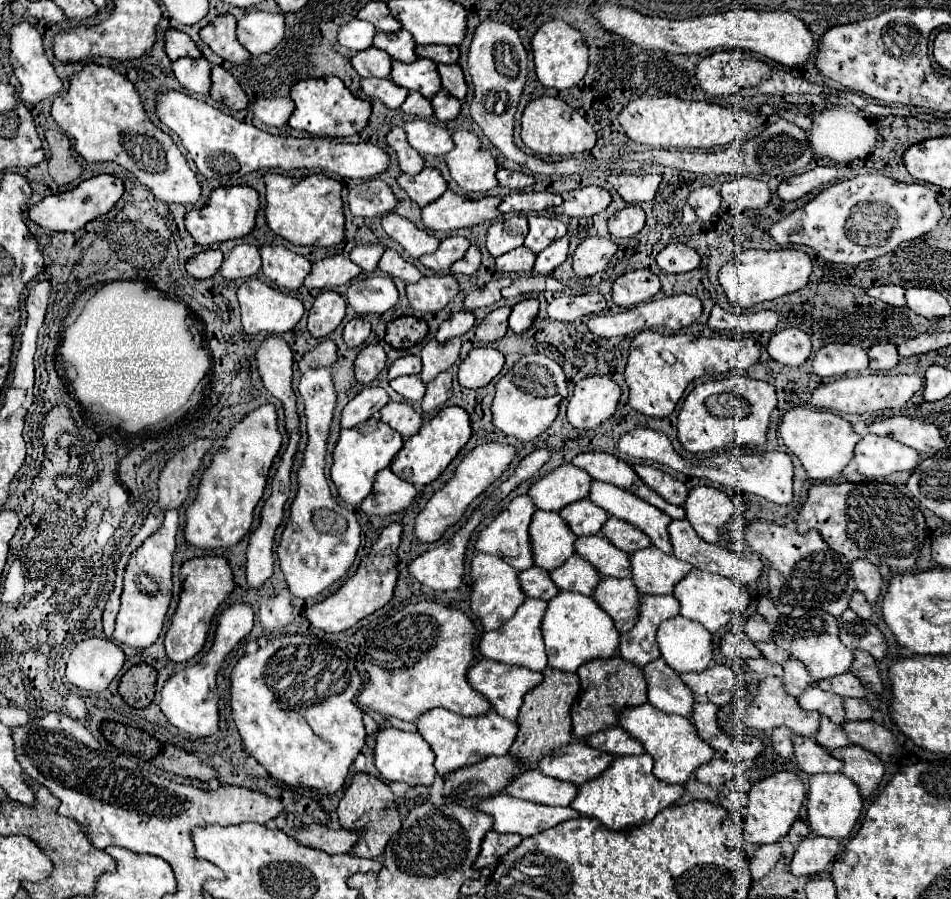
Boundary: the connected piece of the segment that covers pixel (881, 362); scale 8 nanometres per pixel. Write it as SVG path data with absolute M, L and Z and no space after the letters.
M893 343L873 345L867 353L869 353L869 367L875 371L893 369L899 361L899 353L897 353L897 347Z

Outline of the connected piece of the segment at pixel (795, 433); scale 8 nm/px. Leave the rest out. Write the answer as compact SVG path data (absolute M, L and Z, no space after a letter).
M791 409L783 415L779 433L783 443L789 447L793 455L799 457L801 465L805 467L807 475L811 479L833 479L841 475L841 471L847 467L847 463L853 459L853 449L859 443L861 435L857 435L849 421L843 417L831 413L831 411L819 411L819 409Z

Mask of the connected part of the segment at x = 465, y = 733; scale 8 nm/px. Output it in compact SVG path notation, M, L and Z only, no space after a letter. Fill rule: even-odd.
M431 709L417 719L417 729L437 755L435 763L439 777L449 777L457 769L475 765L477 761L483 761L491 755L507 755L517 735L517 723L497 715L495 711L479 717L463 717L447 709Z

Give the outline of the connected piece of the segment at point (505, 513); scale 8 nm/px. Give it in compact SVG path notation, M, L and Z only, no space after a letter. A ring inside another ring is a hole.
M521 495L521 497L515 497L499 515L497 519L487 525L481 533L479 533L479 539L477 539L477 551L481 553L491 553L491 555L499 555L503 557L505 561L509 561L509 565L513 565L517 571L523 571L523 569L529 569L535 565L533 561L533 549L531 549L531 537L529 537L529 525L531 525L531 519L533 519L533 513L537 511L535 503L529 499L529 495Z

